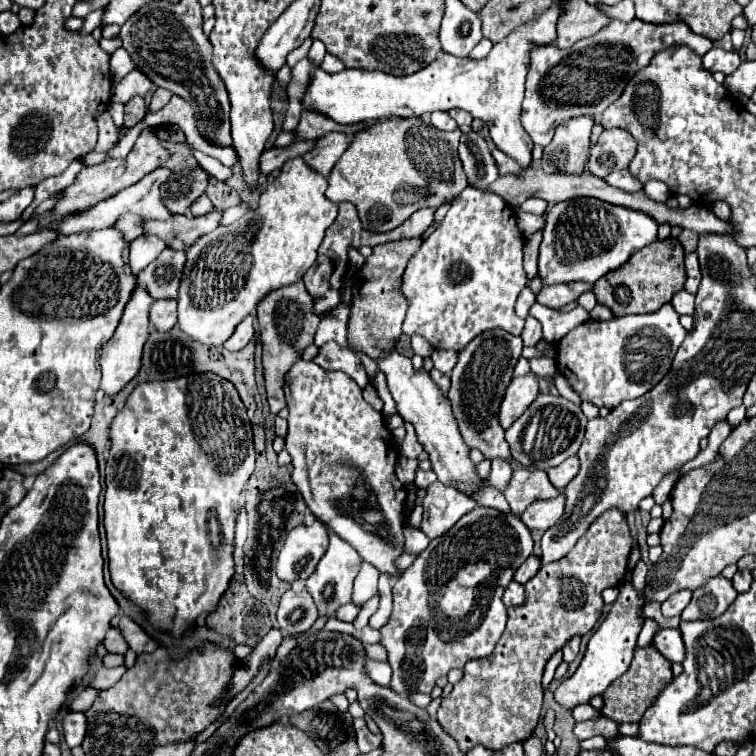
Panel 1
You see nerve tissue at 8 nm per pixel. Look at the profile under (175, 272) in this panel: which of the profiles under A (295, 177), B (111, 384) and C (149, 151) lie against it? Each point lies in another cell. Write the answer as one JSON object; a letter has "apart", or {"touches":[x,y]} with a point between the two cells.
{"A":{"touches":[181,274]},"B":{"touches":[147,290]},"C":"apart"}

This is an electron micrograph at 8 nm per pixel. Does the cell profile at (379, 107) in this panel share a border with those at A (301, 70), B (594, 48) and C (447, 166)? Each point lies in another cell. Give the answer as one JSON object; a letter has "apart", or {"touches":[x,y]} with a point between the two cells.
{"A":{"touches":[308,85]},"B":{"touches":[524,89]},"C":{"touches":[398,116]}}

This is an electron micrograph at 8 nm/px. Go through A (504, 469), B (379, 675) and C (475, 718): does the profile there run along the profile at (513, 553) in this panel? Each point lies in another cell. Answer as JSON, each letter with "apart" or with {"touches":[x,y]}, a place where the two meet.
{"A":{"touches":[493,487]},"B":{"touches":[392,672]},"C":{"touches":[495,644]}}

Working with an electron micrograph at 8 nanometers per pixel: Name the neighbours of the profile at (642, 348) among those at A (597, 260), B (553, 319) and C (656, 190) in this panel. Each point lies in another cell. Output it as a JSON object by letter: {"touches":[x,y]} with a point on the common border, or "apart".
{"A":"apart","B":{"touches":[571,330]},"C":"apart"}

